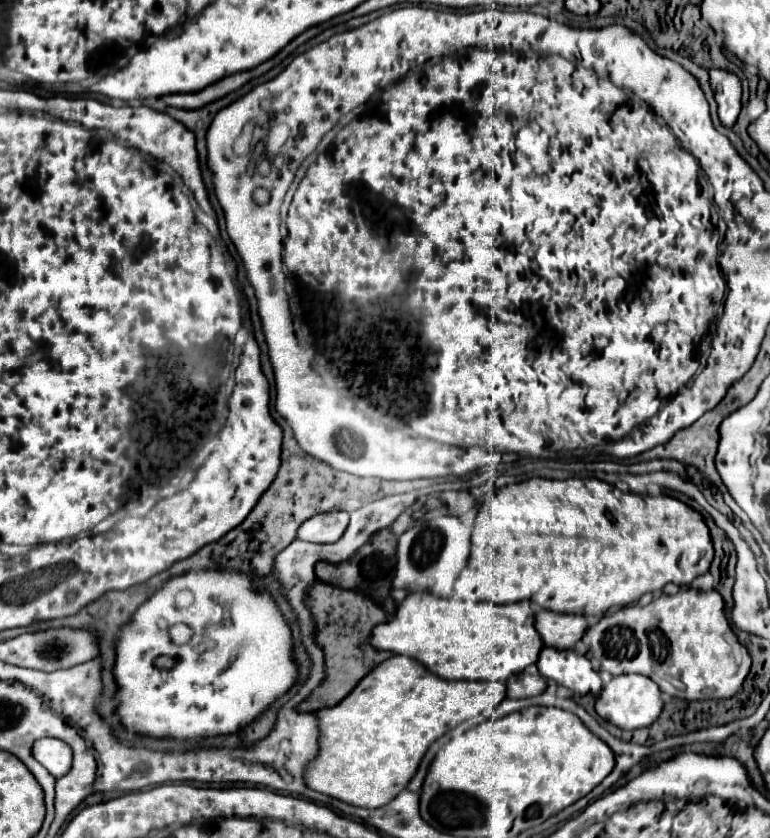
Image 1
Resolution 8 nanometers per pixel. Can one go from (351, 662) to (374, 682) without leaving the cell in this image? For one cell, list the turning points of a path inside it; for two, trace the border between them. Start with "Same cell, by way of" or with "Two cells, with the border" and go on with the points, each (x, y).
Two cells, with the border (316, 713), (320, 710), (337, 706), (348, 694), (352, 693), (352, 690), (360, 683), (363, 677), (366, 677), (375, 667), (393, 658), (395, 655)

